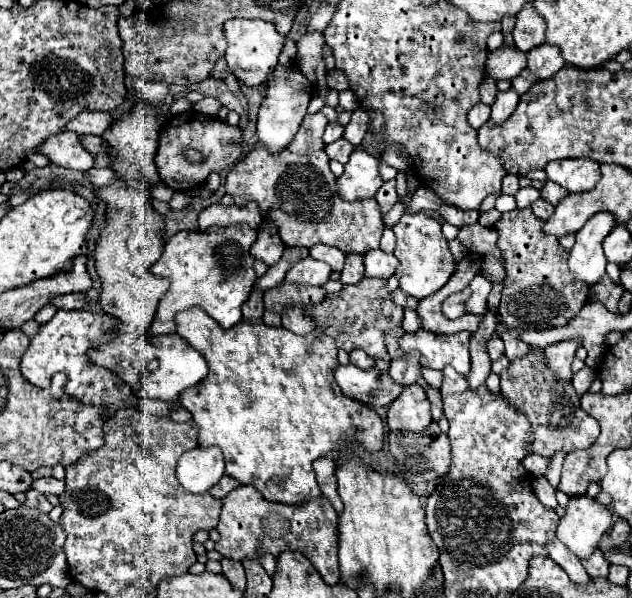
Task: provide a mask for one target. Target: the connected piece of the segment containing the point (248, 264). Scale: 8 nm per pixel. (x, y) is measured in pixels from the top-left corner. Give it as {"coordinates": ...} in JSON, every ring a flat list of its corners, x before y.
{"coordinates":[[234,224,228,228,210,228,204,232,178,232,172,238,164,242,164,250,158,262,152,264,152,274,168,278,170,288,164,292,164,298,160,300,158,312,154,316,154,322,146,336,158,336,158,334,172,334,176,332,176,314,188,308,202,308,206,314,210,314,222,328,232,328,242,320,242,304,248,300,252,286,256,282,254,274,254,258,250,256,250,246,256,240,256,230,252,230,246,224]]}

